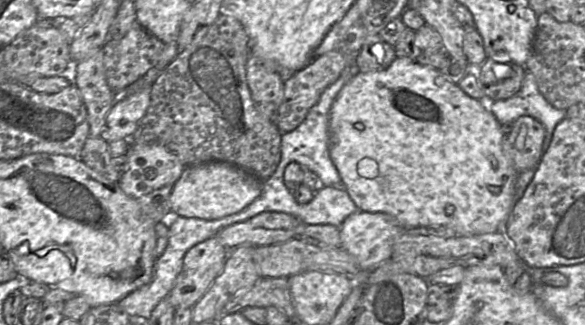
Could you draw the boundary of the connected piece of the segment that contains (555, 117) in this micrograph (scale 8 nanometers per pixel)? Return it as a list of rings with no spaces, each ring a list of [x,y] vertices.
[[[526,72],[517,94],[506,100],[489,102],[490,111],[500,124],[513,123],[521,116],[538,120],[545,129],[543,154],[550,145],[555,127],[566,118],[566,110],[555,108],[543,97],[534,76],[529,72]]]

